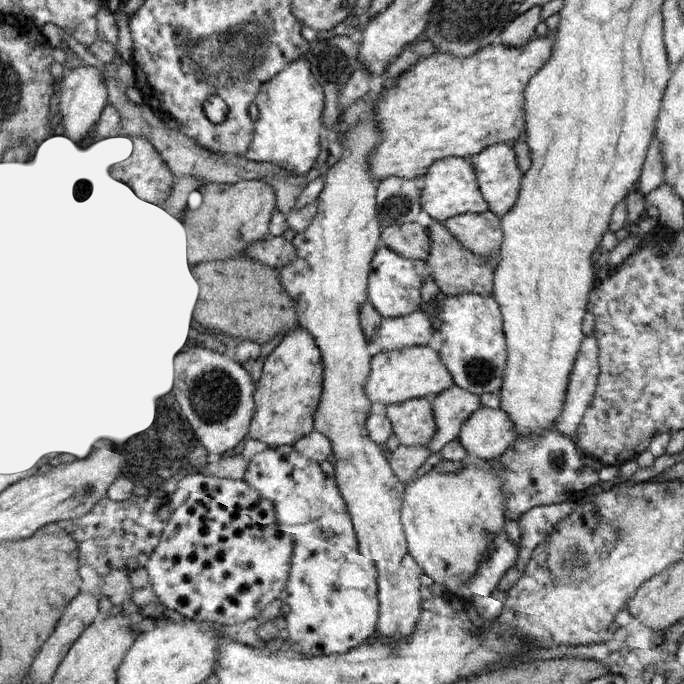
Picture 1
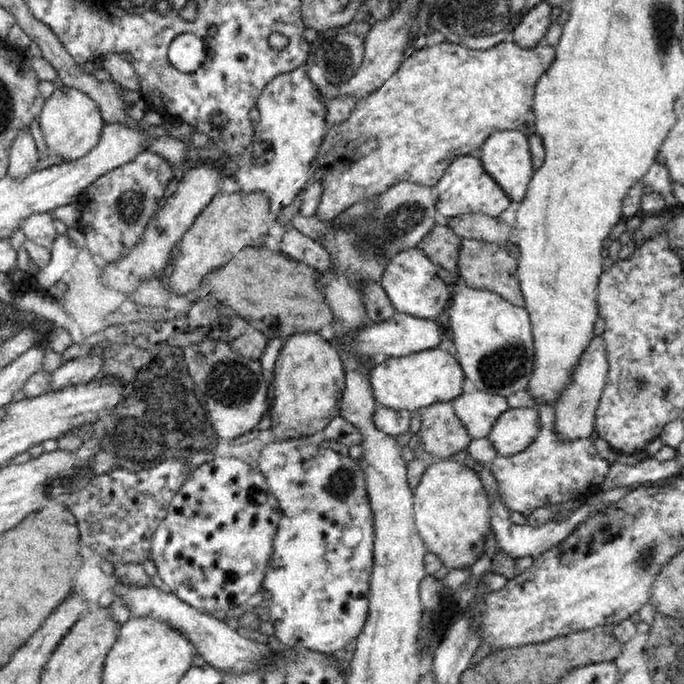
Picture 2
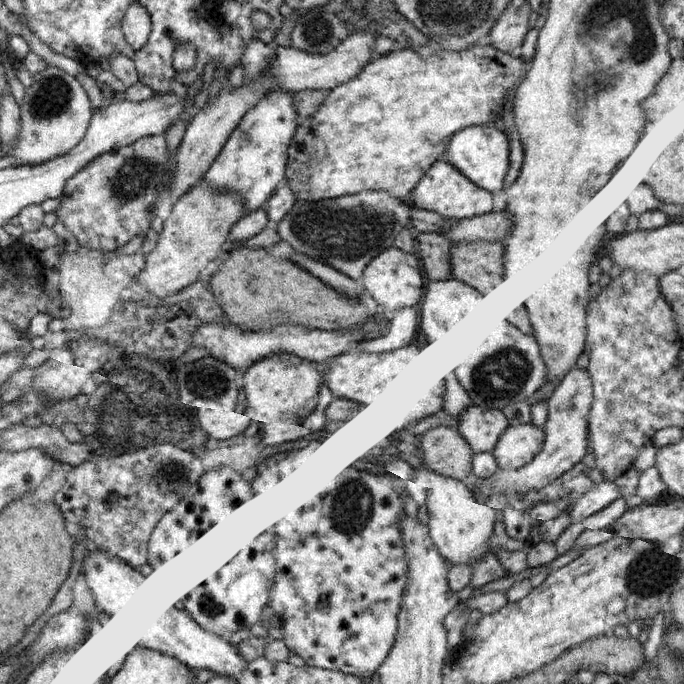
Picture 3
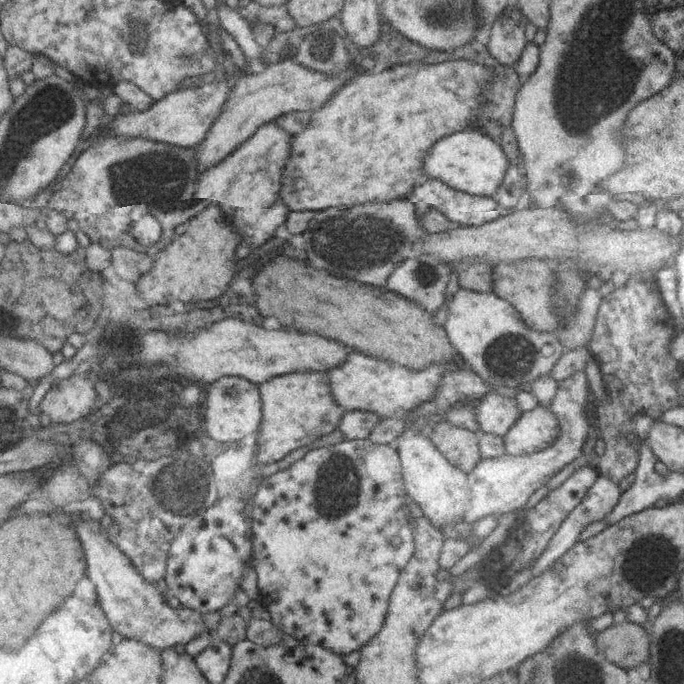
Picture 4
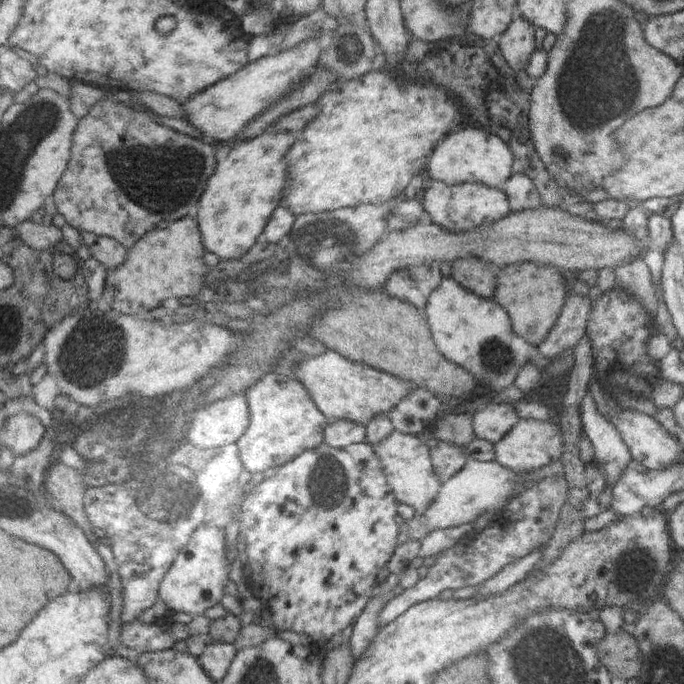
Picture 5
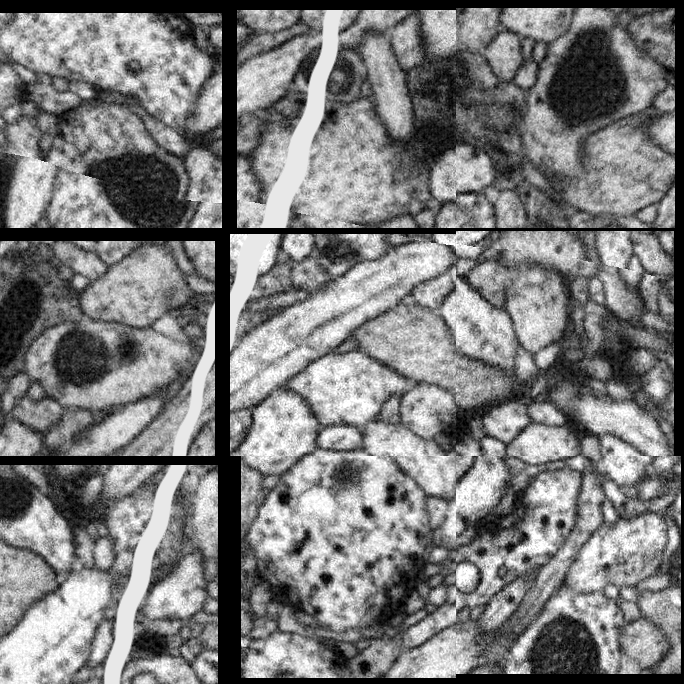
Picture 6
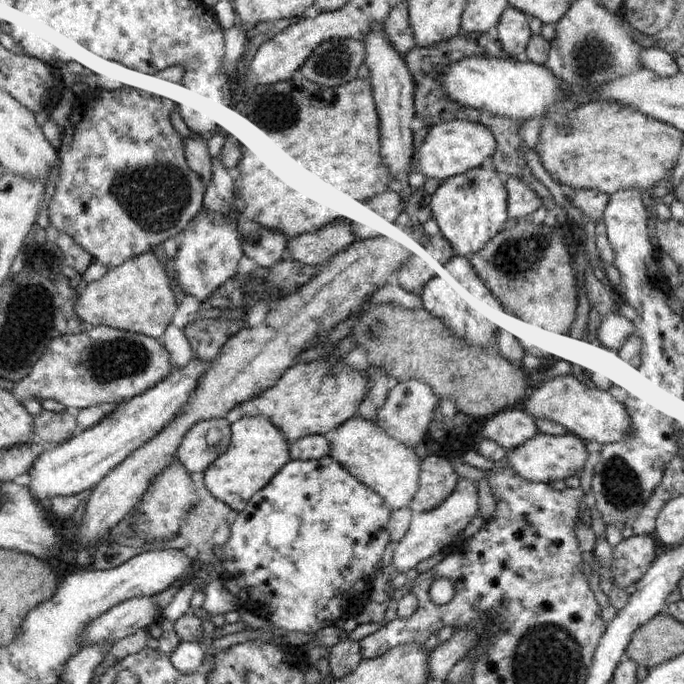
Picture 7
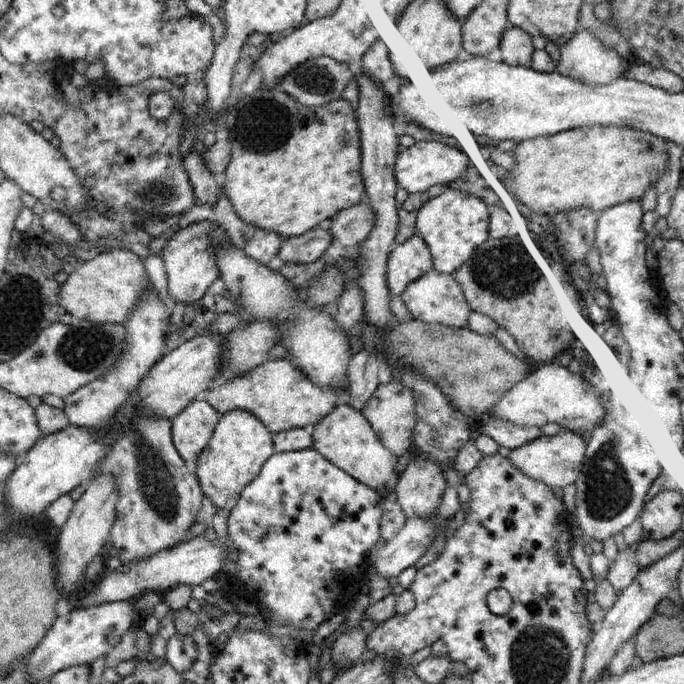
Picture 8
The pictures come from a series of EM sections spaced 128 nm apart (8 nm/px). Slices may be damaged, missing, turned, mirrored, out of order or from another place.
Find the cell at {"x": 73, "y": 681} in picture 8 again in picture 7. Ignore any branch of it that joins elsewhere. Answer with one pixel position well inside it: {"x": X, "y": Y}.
{"x": 79, "y": 673}

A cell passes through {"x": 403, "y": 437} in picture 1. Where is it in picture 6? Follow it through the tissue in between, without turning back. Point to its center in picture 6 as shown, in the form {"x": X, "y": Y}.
{"x": 459, "y": 458}

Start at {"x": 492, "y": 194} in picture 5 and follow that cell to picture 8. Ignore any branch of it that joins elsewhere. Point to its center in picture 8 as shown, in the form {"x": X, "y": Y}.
{"x": 454, "y": 225}

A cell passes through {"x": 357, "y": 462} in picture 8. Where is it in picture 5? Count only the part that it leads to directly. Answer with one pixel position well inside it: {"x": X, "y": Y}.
{"x": 405, "y": 459}

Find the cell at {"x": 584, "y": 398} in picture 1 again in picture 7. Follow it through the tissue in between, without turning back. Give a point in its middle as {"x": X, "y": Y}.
{"x": 431, "y": 531}

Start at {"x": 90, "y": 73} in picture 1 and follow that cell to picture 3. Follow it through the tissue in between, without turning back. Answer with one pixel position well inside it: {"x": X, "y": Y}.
{"x": 57, "y": 115}

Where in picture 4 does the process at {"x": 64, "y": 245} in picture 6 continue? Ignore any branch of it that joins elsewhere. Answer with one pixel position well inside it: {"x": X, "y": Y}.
{"x": 133, "y": 266}

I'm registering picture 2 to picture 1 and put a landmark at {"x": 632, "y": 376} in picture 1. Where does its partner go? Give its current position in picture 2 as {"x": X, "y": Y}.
{"x": 650, "y": 361}

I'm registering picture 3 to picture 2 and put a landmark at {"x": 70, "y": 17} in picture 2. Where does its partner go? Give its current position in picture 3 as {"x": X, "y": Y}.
{"x": 63, "y": 6}

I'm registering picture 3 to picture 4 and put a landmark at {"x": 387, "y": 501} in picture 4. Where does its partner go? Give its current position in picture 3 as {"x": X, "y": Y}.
{"x": 398, "y": 521}

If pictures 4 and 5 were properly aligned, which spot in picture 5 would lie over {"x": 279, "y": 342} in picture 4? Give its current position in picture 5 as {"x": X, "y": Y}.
{"x": 264, "y": 344}

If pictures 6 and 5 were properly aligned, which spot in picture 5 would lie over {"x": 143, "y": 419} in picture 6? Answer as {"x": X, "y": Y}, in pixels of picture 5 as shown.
{"x": 147, "y": 414}

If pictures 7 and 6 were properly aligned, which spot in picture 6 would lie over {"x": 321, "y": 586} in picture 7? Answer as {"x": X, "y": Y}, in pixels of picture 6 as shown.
{"x": 360, "y": 573}

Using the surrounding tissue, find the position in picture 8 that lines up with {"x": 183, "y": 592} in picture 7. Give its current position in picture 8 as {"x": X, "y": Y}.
{"x": 181, "y": 588}

